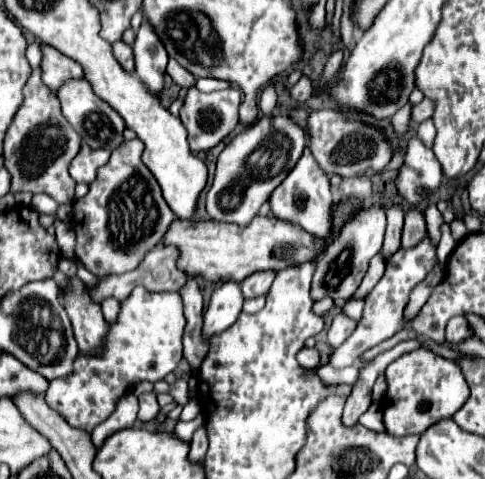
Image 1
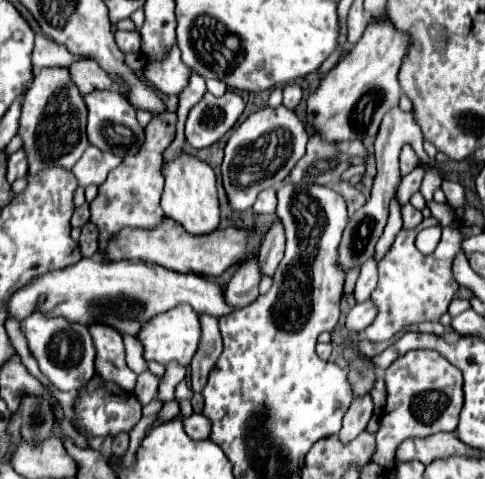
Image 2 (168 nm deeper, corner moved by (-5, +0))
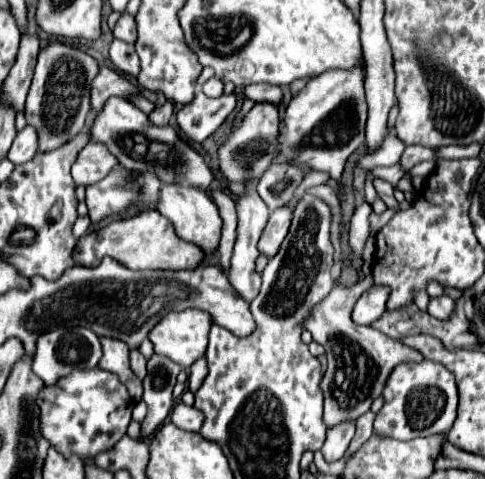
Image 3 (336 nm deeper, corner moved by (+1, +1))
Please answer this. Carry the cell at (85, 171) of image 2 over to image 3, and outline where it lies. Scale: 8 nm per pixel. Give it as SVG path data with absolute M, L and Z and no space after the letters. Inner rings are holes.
M90 141L80 151L76 163L72 165L72 177L76 185L88 187L104 179L116 165L118 165L118 159L106 149L106 145Z

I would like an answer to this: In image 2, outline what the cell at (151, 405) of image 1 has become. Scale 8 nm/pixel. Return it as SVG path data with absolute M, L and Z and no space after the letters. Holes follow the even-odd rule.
M144 372L144 374L138 376L134 394L136 394L136 398L138 398L138 402L140 402L142 406L146 406L150 400L156 398L158 384L160 384L160 380L158 380L154 374L150 374L150 372Z

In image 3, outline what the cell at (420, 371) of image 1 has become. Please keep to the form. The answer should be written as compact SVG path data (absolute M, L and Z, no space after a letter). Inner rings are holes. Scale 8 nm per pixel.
M434 361L398 365L388 377L382 395L384 407L374 421L374 433L382 437L406 441L414 437L428 437L434 433L448 433L456 419L458 387L454 375Z

